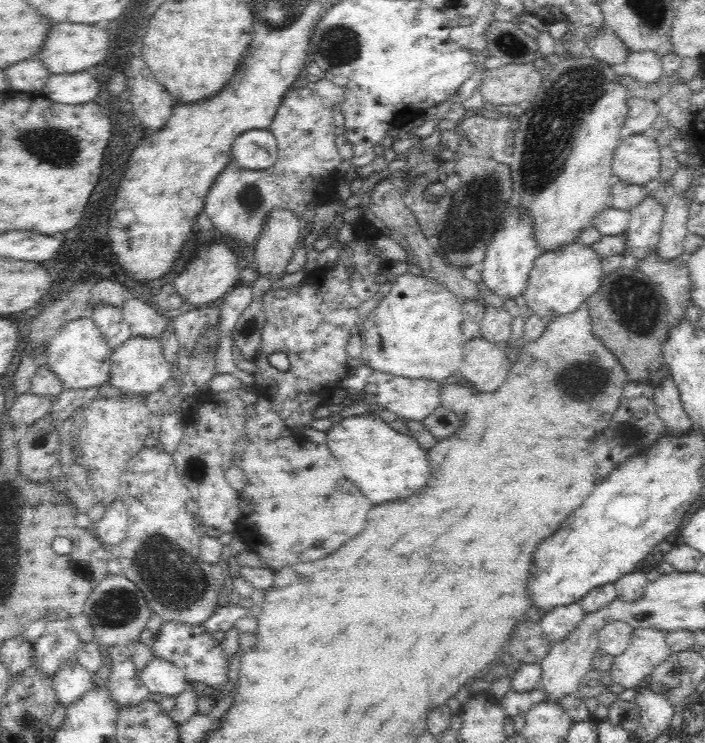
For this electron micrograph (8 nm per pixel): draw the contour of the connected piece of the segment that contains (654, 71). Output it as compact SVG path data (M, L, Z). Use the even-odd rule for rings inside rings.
M653 50L632 52L621 68L622 72L640 84L658 84L664 75L664 65L658 53Z

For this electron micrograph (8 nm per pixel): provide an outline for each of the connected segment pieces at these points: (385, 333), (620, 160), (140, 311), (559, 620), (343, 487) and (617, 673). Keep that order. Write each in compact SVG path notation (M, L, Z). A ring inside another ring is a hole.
M412 273L398 275L390 294L362 324L361 338L364 363L373 370L410 379L443 382L458 372L463 361L461 302L446 287L426 276Z
M642 133L621 138L615 148L612 172L616 180L644 185L659 179L660 167L659 145Z
M138 295L124 301L121 306L123 319L131 328L132 337L160 337L163 333L165 320L156 313L153 306Z
M579 602L552 607L540 617L539 625L548 639L555 643L577 626L584 613Z
M258 395L254 410L254 415L248 416L244 435L235 448L234 467L242 468L250 480L249 484L238 492L240 515L235 532L246 541L248 550L258 553L266 569L276 573L298 562L310 562L328 556L330 552L340 548L344 540L354 538L358 532L362 532L372 502L362 496L358 488L342 474L342 466L332 457L326 444L319 446L311 443L286 427L272 401Z
M634 629L630 646L613 658L610 673L615 683L624 688L637 687L638 682L672 651L665 641L665 632L658 629Z

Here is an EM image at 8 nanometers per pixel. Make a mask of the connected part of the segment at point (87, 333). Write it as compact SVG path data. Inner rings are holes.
M84 316L59 325L57 331L47 344L47 364L58 375L64 388L100 387L110 380L112 349L90 317Z

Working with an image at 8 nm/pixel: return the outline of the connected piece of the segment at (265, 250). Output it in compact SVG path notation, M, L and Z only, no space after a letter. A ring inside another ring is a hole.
M274 207L267 212L265 219L262 221L262 232L258 233L257 239L255 240L255 262L259 274L270 273L272 277L278 278L280 274L287 272L286 266L289 258L294 256L294 252L301 245L301 241L298 238L300 236L300 224L302 224L302 220L296 216L296 213L286 209L286 207Z

